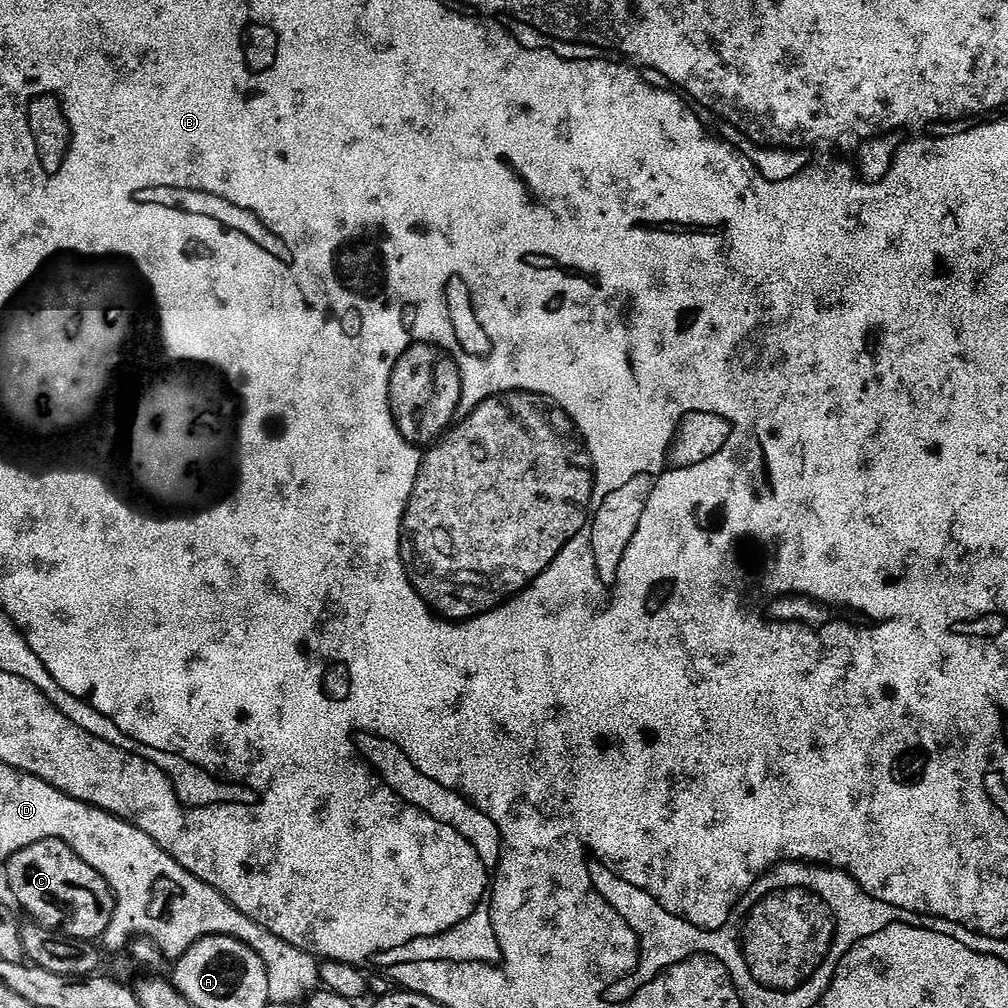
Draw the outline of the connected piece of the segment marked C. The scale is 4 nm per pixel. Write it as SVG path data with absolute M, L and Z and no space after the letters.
M43 840L34 842L34 846L26 846L26 850L15 852L6 861L8 868L8 884L16 895L16 900L29 912L31 919L51 932L58 932L75 942L86 940L96 942L101 939L110 926L110 918L114 914L116 897L112 888L66 842L61 840Z

